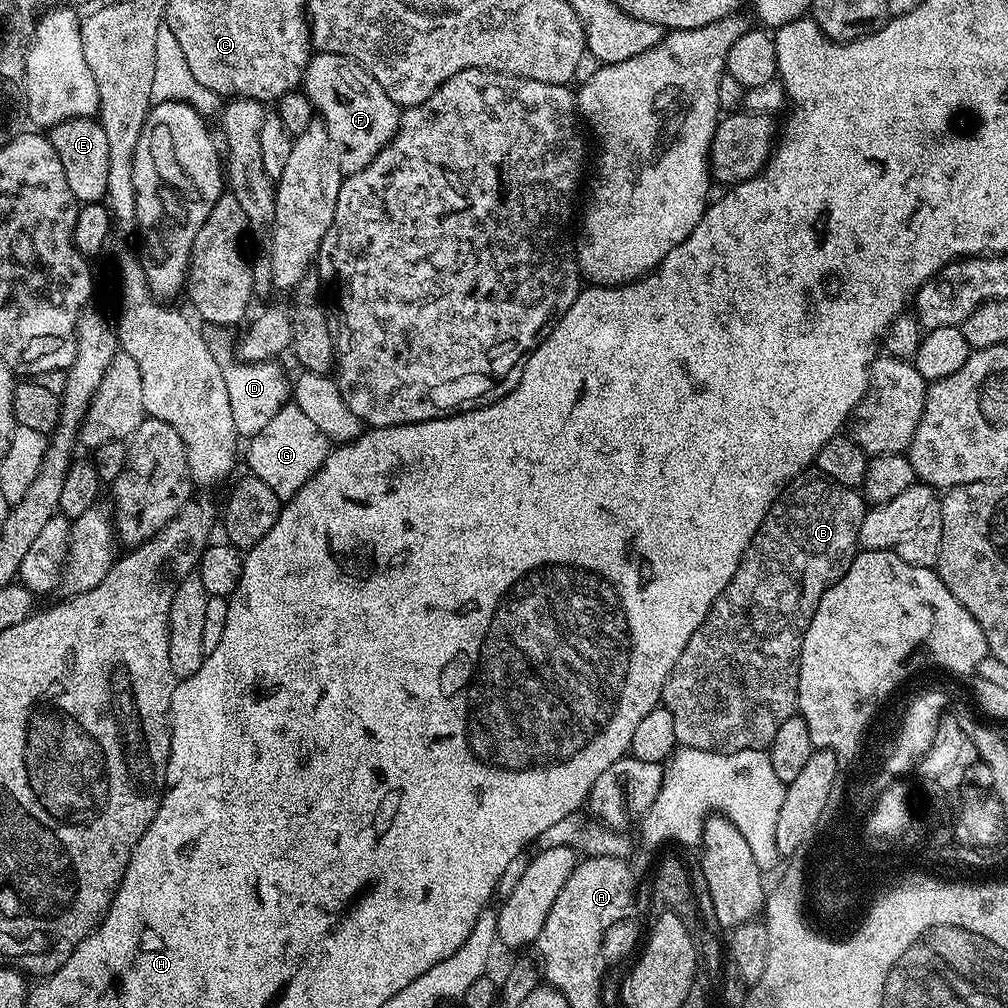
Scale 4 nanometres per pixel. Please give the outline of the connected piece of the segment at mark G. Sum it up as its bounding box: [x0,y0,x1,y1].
[248,402,330,498]

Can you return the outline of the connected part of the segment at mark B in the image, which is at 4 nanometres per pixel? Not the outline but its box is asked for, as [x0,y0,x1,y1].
[662,474,866,752]

